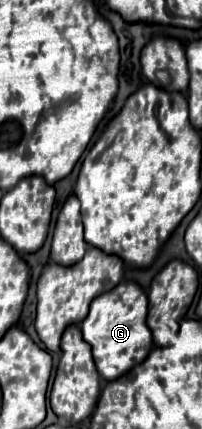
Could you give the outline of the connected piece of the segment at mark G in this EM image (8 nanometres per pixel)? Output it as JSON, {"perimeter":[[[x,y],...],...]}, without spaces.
{"perimeter":[[[122,281],[112,291],[98,295],[90,303],[90,313],[82,321],[80,329],[86,343],[90,343],[92,347],[98,373],[106,381],[112,381],[122,373],[130,371],[134,365],[142,363],[150,353],[152,333],[146,325],[146,309],[148,309],[148,297],[136,281]]]}

